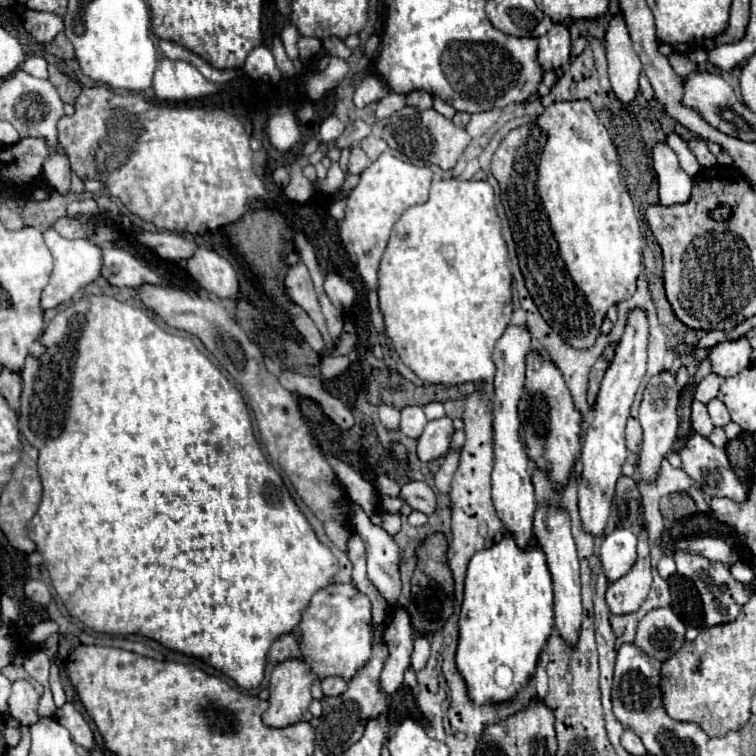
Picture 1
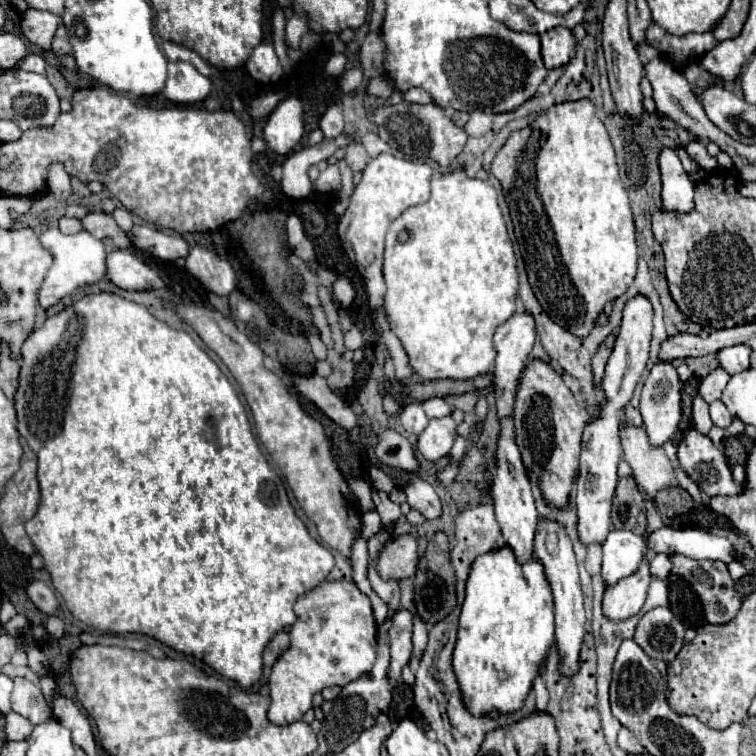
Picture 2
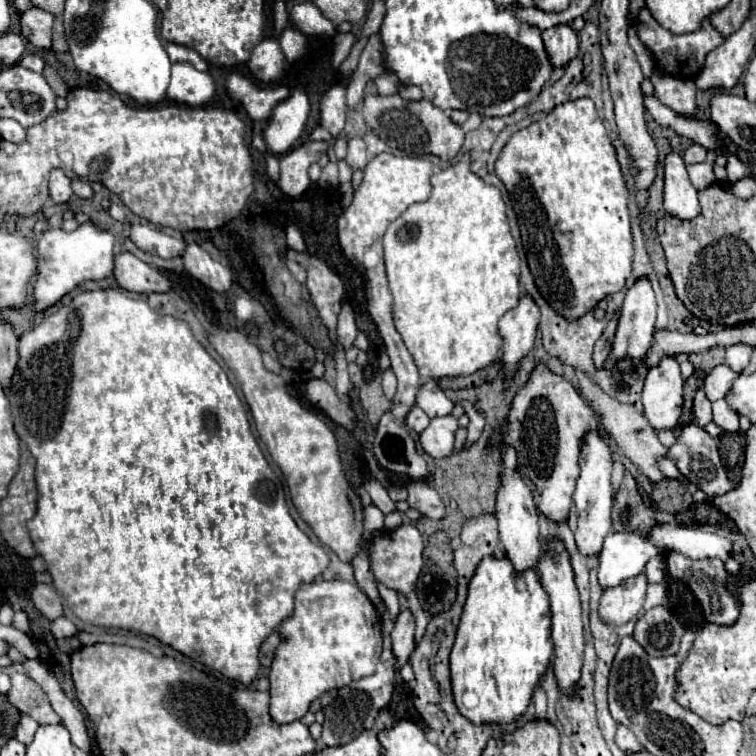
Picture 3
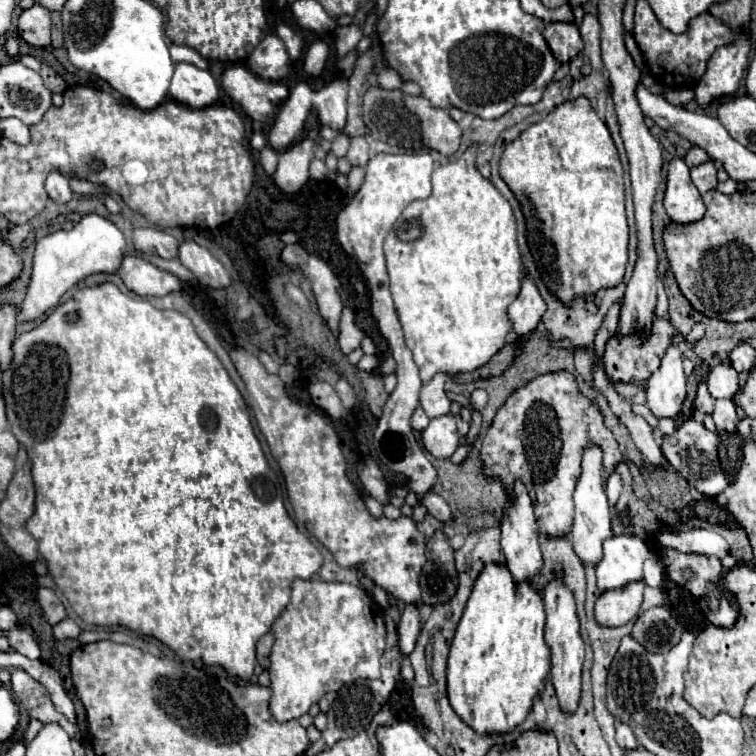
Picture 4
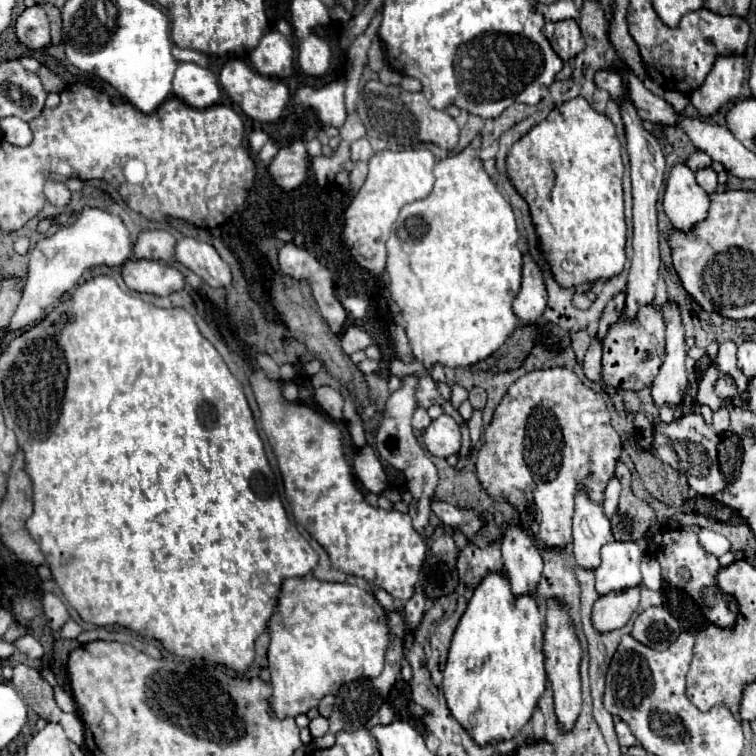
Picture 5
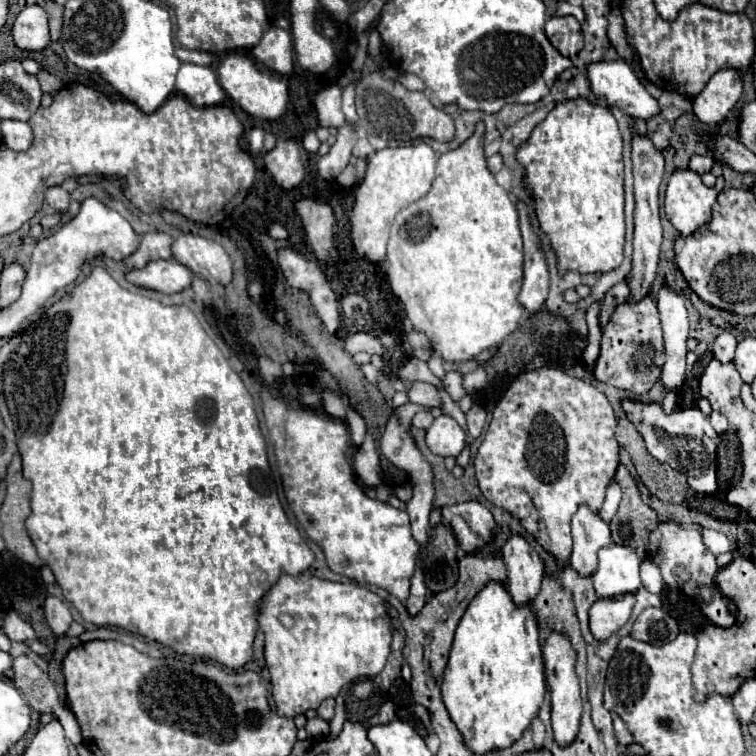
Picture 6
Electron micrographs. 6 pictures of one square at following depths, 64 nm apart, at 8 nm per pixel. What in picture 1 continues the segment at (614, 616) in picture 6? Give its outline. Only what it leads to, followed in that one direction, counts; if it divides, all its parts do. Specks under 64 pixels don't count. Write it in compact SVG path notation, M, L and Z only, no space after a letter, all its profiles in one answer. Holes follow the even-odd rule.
M642 530L638 538L640 538L640 546L638 546L638 560L634 568L620 580L612 582L606 592L608 610L618 616L636 612L646 600L652 586L652 564L650 564L646 530Z

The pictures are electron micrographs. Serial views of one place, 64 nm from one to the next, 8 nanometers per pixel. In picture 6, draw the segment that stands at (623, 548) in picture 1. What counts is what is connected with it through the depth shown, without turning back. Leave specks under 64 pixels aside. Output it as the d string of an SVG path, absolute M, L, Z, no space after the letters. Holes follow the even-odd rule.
M608 546L598 552L598 570L592 576L598 598L634 594L640 582L640 560L626 546Z

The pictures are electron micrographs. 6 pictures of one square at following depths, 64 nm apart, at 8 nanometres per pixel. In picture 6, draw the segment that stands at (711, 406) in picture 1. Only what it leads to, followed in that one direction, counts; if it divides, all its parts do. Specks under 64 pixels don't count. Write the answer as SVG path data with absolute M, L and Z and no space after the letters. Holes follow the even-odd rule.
M712 412L712 414L710 414L710 424L712 424L712 428L714 428L718 434L722 434L722 432L728 430L728 420L726 420L726 416L720 414L720 412Z

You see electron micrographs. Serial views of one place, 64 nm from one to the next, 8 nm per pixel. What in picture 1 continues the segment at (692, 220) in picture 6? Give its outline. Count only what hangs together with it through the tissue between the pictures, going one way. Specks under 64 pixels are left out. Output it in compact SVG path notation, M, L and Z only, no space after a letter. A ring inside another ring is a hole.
M656 144L654 170L660 182L660 204L686 204L692 192L692 178L680 168L678 158L668 144Z

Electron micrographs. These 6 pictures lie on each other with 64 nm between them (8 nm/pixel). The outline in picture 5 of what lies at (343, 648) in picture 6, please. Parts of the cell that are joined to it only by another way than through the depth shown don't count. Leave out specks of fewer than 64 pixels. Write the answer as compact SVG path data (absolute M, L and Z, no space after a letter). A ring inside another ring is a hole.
M314 576L284 580L274 614L266 624L266 632L270 634L268 670L274 688L272 710L278 718L306 714L310 708L316 708L324 696L336 694L346 682L354 682L362 676L380 676L384 668L384 654L390 642L386 612L372 592L366 592L354 584L324 582Z

